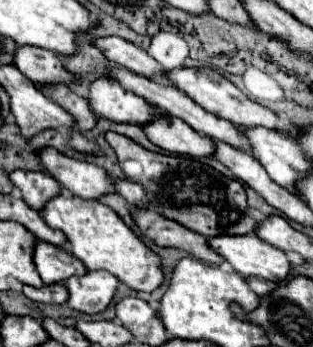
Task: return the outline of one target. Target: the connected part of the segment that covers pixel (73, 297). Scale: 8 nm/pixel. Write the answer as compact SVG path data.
M88 271L82 277L70 277L64 285L70 291L66 303L70 309L96 315L110 305L120 281L108 271Z

